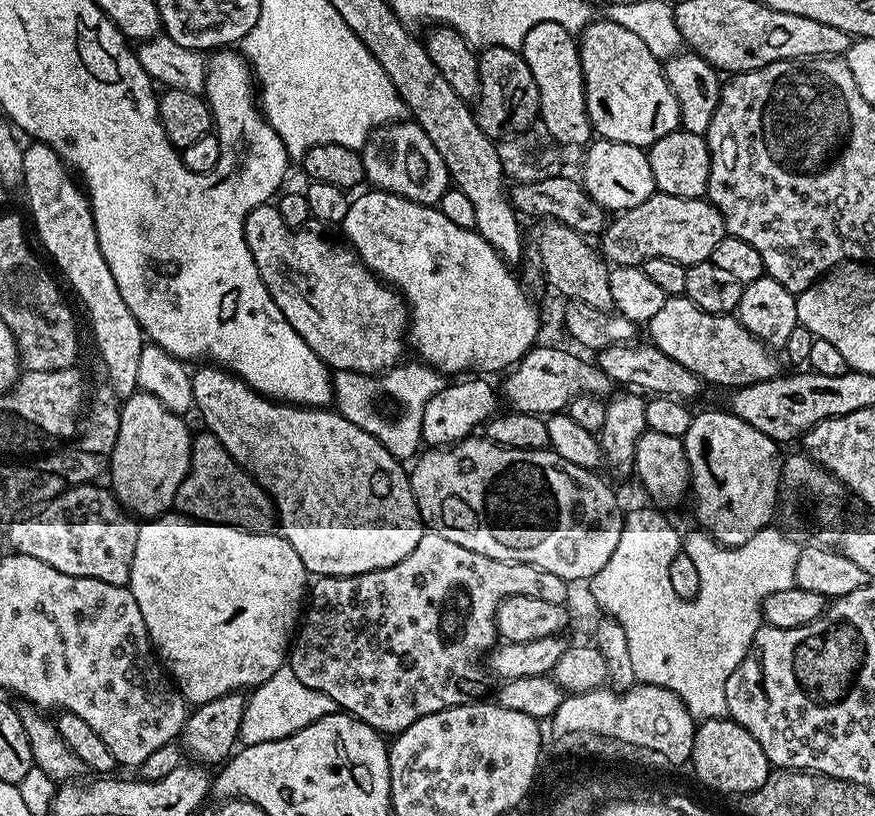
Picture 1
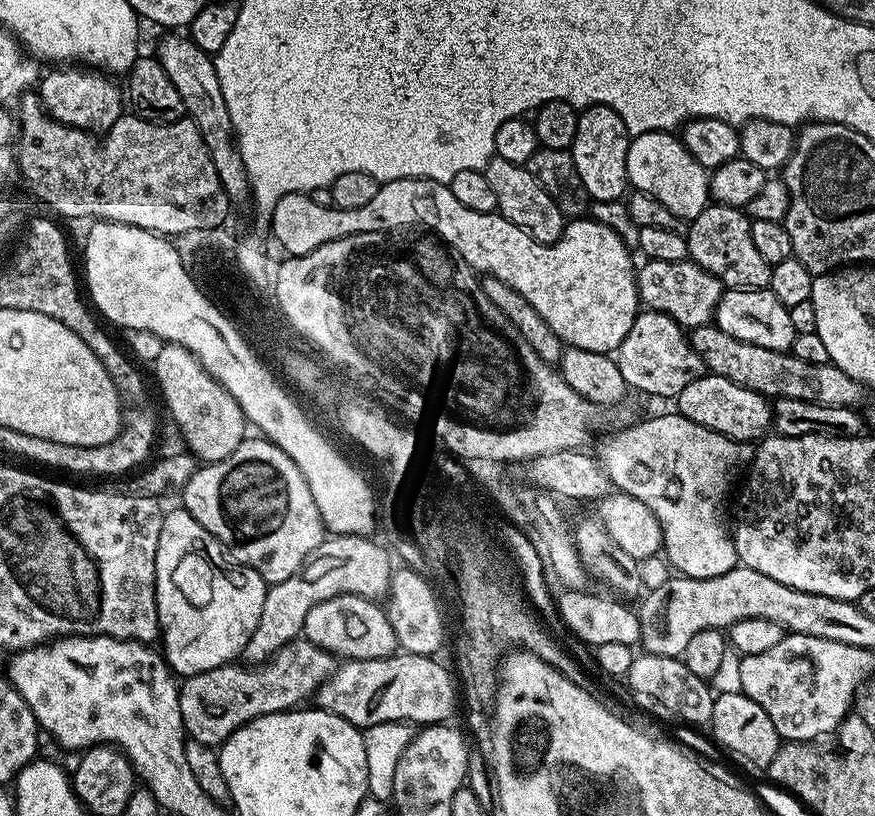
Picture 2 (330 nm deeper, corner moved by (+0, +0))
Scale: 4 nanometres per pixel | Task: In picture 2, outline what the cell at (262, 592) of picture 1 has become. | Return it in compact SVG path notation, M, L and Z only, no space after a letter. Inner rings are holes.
M182 506L165 515L162 534L158 534L158 554L156 555L156 617L160 620L160 630L164 648L162 655L169 668L177 677L187 678L214 670L223 664L231 664L243 653L250 642L255 627L262 615L262 604L266 585L264 579L253 570L243 566L227 568L216 557L222 545Z

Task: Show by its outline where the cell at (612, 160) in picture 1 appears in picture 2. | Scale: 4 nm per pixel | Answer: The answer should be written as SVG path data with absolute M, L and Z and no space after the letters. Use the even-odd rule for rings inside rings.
M671 131L647 132L641 136L632 136L628 141L626 170L628 171L628 183L635 191L645 192L658 198L658 202L662 202L662 206L666 206L666 210L678 214L678 218L683 220L690 222L694 218L698 218L698 214L702 214L702 210L710 203L708 195L709 173L694 158L694 154L690 154L690 150L686 150L683 139Z

